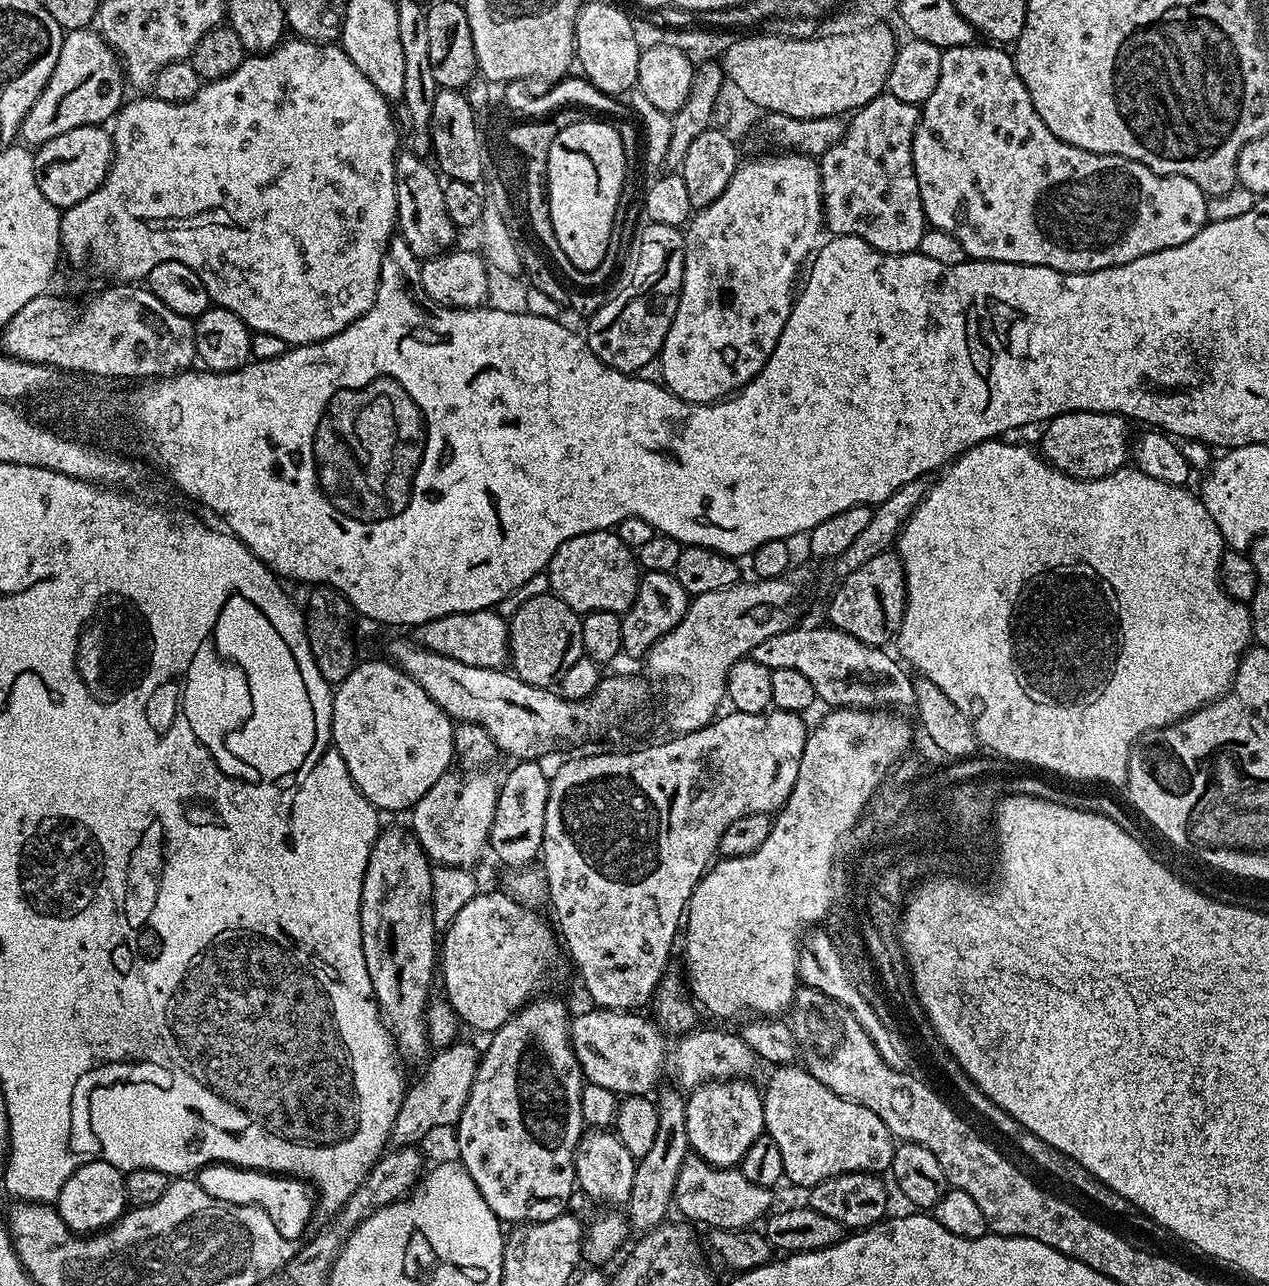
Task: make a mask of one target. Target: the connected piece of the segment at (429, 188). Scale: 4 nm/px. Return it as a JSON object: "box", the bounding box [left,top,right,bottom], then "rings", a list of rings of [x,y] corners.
{"box":[396,150,458,261],"rings":[[[404,150],[396,158],[396,223],[399,235],[403,238],[410,250],[421,261],[443,257],[456,240],[458,229],[452,224],[450,214],[446,210],[446,198],[444,197],[445,185],[439,171],[425,157],[415,156],[410,150]]]}

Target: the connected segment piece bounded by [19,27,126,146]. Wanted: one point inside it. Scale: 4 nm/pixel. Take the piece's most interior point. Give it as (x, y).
(87, 87)

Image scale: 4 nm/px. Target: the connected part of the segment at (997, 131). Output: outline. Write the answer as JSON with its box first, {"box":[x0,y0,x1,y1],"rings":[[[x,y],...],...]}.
{"box":[912,42,1209,272],"rings":[[[973,42],[941,51],[942,75],[938,77],[938,86],[934,86],[934,94],[930,94],[930,98],[926,98],[920,108],[920,120],[912,139],[912,161],[914,174],[918,178],[918,194],[922,198],[924,219],[933,229],[951,232],[962,244],[968,258],[997,260],[1007,264],[1037,264],[1059,272],[1097,272],[1103,268],[1129,264],[1134,262],[1134,258],[1142,258],[1158,250],[1182,246],[1182,242],[1190,242],[1190,238],[1194,238],[1194,234],[1198,234],[1209,223],[1206,214],[1208,196],[1198,186],[1198,182],[1185,176],[1163,176],[1142,166],[1142,162],[1134,162],[1121,156],[1094,154],[1059,140],[1046,126],[1046,122],[1038,118],[1038,110],[1034,110],[1034,102],[1030,102],[1026,86],[1022,78],[1018,78],[1015,59],[1000,49],[1003,47],[993,46],[988,42],[980,43]]]}

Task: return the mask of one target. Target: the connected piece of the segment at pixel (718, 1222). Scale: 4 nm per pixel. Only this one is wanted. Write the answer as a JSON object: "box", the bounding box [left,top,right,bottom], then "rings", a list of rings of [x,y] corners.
{"box":[674,1154,773,1230],"rings":[[[690,1154],[682,1162],[682,1170],[678,1174],[674,1208],[685,1216],[685,1221],[697,1220],[700,1224],[708,1224],[709,1229],[748,1230],[759,1225],[756,1223],[760,1219],[761,1223],[773,1211],[772,1195],[773,1189],[750,1182],[750,1178],[740,1173],[739,1167],[716,1168],[701,1156]]]}

